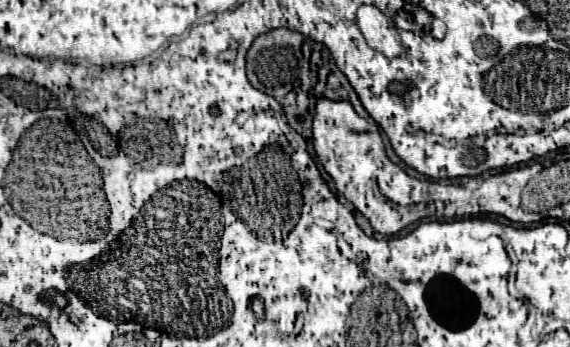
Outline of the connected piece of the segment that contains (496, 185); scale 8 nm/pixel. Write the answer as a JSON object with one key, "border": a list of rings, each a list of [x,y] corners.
{"border":[[[318,99],[314,115],[314,151],[326,173],[334,179],[338,193],[342,193],[370,221],[372,229],[382,235],[396,235],[410,223],[424,217],[452,219],[496,213],[514,223],[538,223],[534,213],[526,213],[526,209],[522,209],[522,189],[530,185],[532,177],[542,173],[540,167],[524,167],[492,175],[484,179],[476,191],[436,181],[420,181],[410,177],[386,157],[378,127],[362,119],[348,101]]]}

